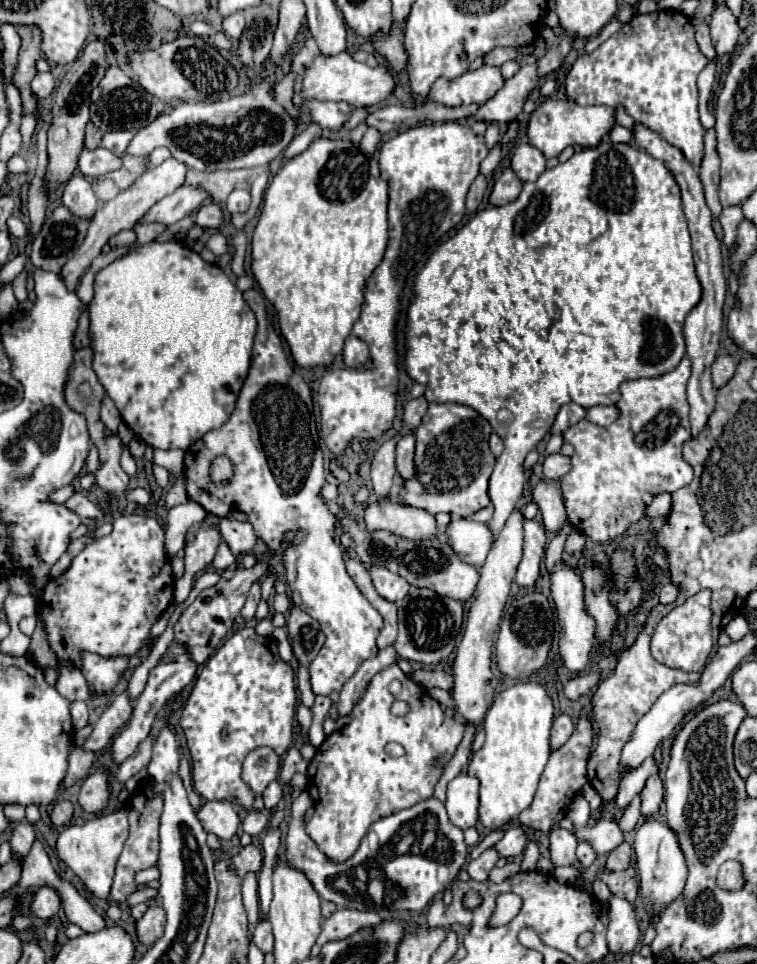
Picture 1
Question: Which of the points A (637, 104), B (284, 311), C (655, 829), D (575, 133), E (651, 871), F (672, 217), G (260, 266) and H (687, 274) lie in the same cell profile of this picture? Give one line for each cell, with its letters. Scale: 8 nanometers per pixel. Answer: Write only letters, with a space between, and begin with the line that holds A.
A
B G
C E
D
F H

